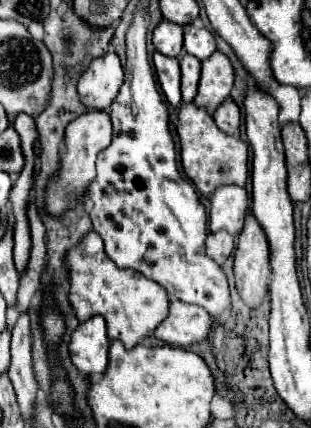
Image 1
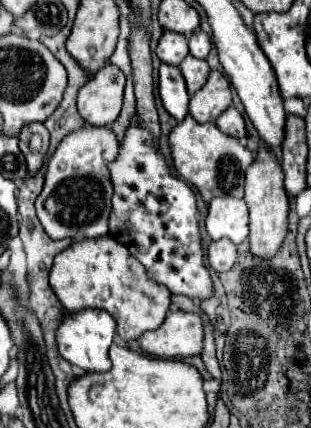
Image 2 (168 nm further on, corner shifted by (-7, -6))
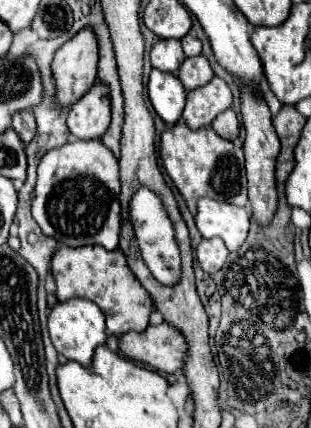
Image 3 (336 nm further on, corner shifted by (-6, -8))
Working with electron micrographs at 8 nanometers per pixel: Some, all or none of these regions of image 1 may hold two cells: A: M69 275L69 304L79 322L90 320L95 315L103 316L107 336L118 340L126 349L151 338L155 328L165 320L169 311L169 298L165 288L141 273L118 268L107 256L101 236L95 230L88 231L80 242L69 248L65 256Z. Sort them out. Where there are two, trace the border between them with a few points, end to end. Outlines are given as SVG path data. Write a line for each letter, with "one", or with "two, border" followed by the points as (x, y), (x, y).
A: one

